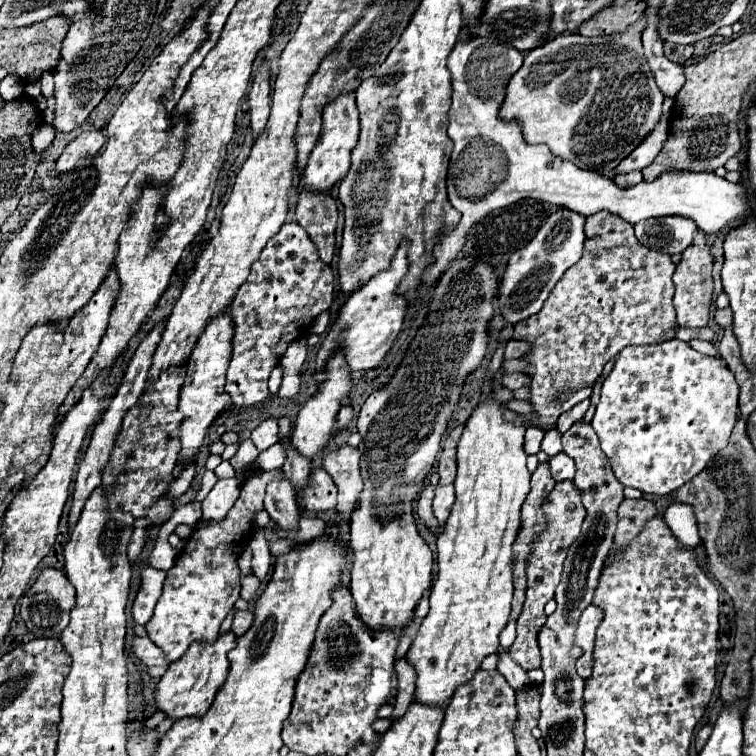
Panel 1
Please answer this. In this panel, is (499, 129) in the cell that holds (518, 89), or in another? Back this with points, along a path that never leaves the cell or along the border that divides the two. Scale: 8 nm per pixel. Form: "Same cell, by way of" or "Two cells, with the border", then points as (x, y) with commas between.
Two cells, with the border (518, 70), (517, 73), (514, 73), (506, 87), (506, 98), (502, 103), (499, 116), (506, 121), (516, 120), (522, 128)

